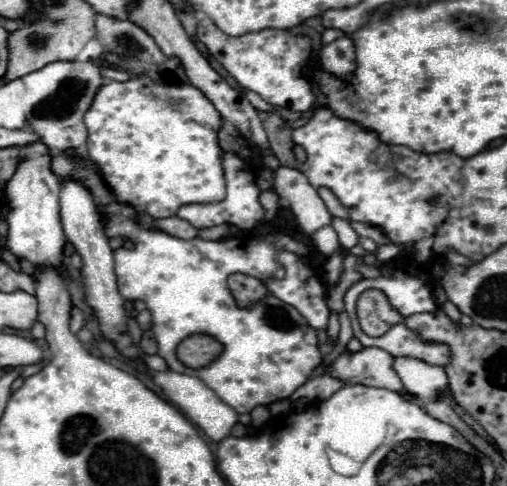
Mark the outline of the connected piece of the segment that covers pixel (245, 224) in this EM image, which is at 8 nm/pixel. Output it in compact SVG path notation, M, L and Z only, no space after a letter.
M224 150L222 164L224 164L224 176L226 176L226 198L220 202L180 206L176 216L188 220L194 228L210 228L210 226L220 226L220 224L232 224L244 232L250 232L264 220L264 214L266 214L266 210L262 208L262 204L258 200L260 188L256 186L256 170L232 150Z

